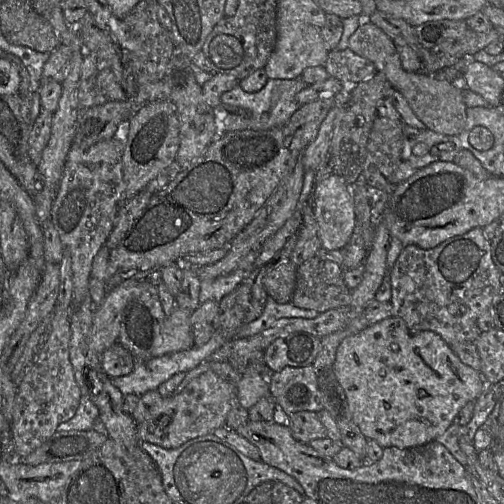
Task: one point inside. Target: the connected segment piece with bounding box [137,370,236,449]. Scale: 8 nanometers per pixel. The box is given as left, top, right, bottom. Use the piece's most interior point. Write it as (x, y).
(202, 407)

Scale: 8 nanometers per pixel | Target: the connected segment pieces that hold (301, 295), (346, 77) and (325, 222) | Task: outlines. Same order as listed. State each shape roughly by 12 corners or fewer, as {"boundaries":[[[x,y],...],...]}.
{"boundaries":[[[313,257],[297,267],[291,303],[324,313],[347,307],[342,267]],[[349,47],[330,51],[324,66],[346,87],[377,72]],[[337,175],[313,189],[322,248],[342,250],[356,225],[351,187]]]}

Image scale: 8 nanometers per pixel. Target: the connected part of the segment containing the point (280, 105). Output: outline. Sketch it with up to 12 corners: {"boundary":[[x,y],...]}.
{"boundary":[[268,79],[257,92],[237,85],[222,104],[220,131],[267,130],[300,108],[301,79]]}

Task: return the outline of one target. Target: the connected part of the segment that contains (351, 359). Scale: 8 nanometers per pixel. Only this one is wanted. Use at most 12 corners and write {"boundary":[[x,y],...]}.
{"boundary":[[395,316],[333,369],[382,448],[435,441],[487,385]]}

